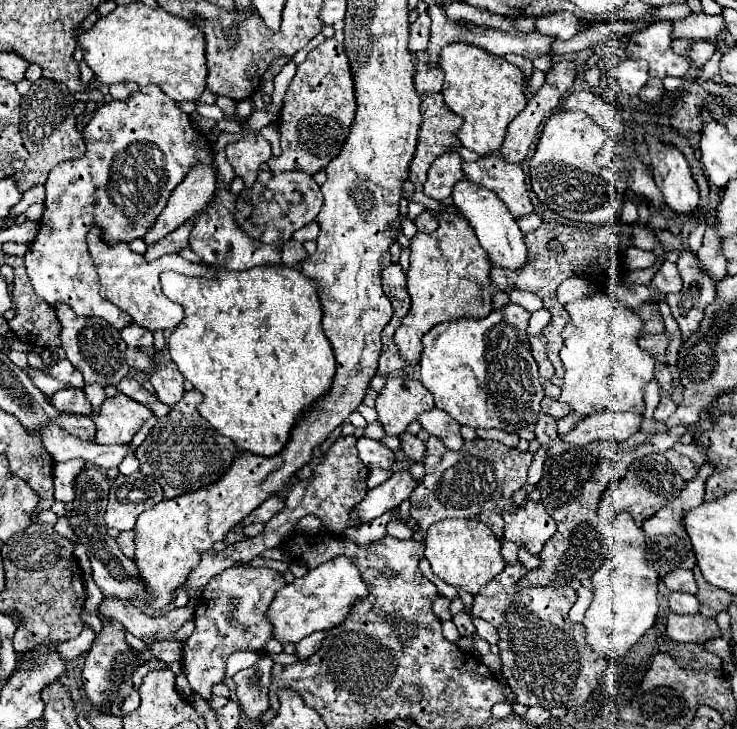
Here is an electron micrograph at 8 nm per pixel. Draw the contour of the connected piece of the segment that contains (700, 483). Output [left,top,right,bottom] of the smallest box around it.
[642,462,712,578]

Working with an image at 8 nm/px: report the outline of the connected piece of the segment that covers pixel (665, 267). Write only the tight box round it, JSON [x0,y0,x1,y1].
[652,260,682,294]

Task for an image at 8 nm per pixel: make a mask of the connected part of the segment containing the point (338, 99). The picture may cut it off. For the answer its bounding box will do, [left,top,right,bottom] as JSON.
[268,38,356,174]

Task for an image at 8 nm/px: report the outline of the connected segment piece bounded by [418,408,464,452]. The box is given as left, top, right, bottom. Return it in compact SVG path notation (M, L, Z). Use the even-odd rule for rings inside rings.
M434 408L418 416L418 422L430 436L442 438L442 444L450 450L460 450L464 446L464 440L460 436L460 424L452 420L444 410Z

